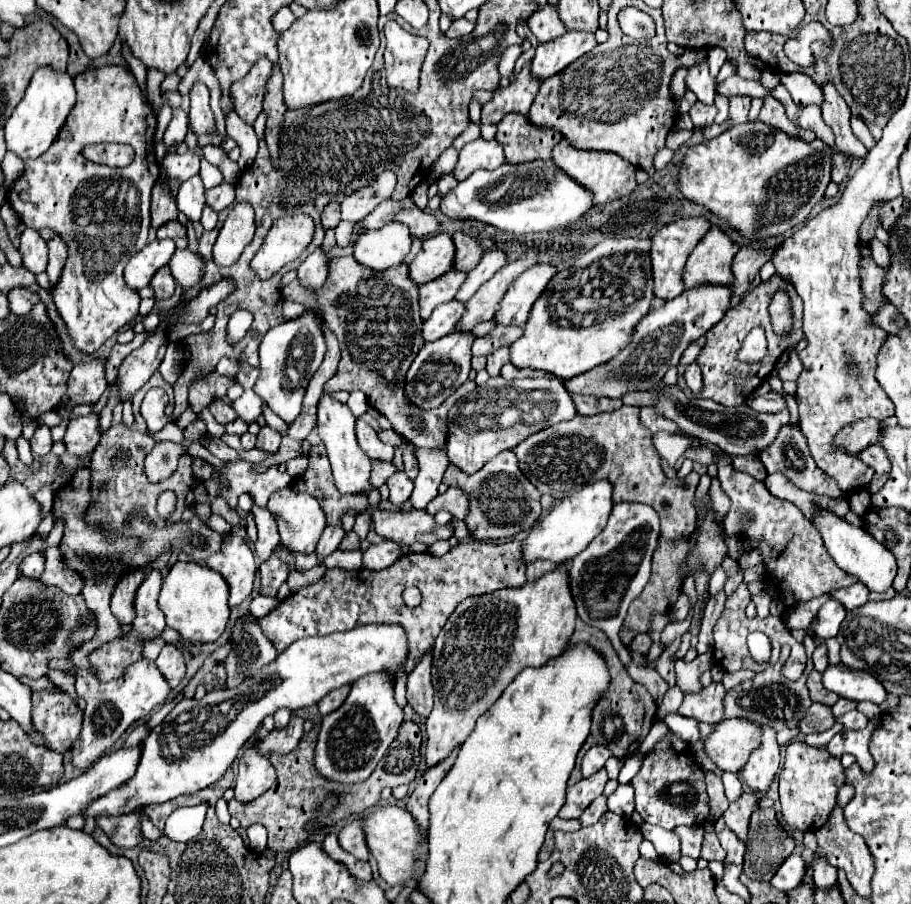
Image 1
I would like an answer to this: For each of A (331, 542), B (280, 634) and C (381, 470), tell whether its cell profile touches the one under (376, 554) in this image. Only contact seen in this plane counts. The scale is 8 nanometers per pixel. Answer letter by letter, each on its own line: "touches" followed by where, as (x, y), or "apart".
A: apart
B: touches (382, 569)
C: apart

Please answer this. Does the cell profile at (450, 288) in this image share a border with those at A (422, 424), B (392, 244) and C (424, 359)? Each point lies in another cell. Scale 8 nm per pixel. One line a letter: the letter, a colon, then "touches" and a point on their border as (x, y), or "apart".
A: touches (418, 305)
B: apart
C: apart

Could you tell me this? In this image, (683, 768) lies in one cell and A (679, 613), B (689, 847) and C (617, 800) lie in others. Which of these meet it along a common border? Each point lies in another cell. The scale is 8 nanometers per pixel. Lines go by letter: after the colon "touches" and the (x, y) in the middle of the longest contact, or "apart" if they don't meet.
A: apart
B: touches (687, 825)
C: touches (633, 795)

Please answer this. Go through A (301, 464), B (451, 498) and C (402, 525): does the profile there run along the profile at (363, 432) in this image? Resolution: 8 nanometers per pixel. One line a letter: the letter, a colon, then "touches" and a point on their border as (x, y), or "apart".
A: apart
B: apart
C: apart

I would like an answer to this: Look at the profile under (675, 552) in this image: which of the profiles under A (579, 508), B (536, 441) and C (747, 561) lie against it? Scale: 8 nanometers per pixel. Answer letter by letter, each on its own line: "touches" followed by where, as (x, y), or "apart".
A: apart
B: touches (673, 541)
C: apart

